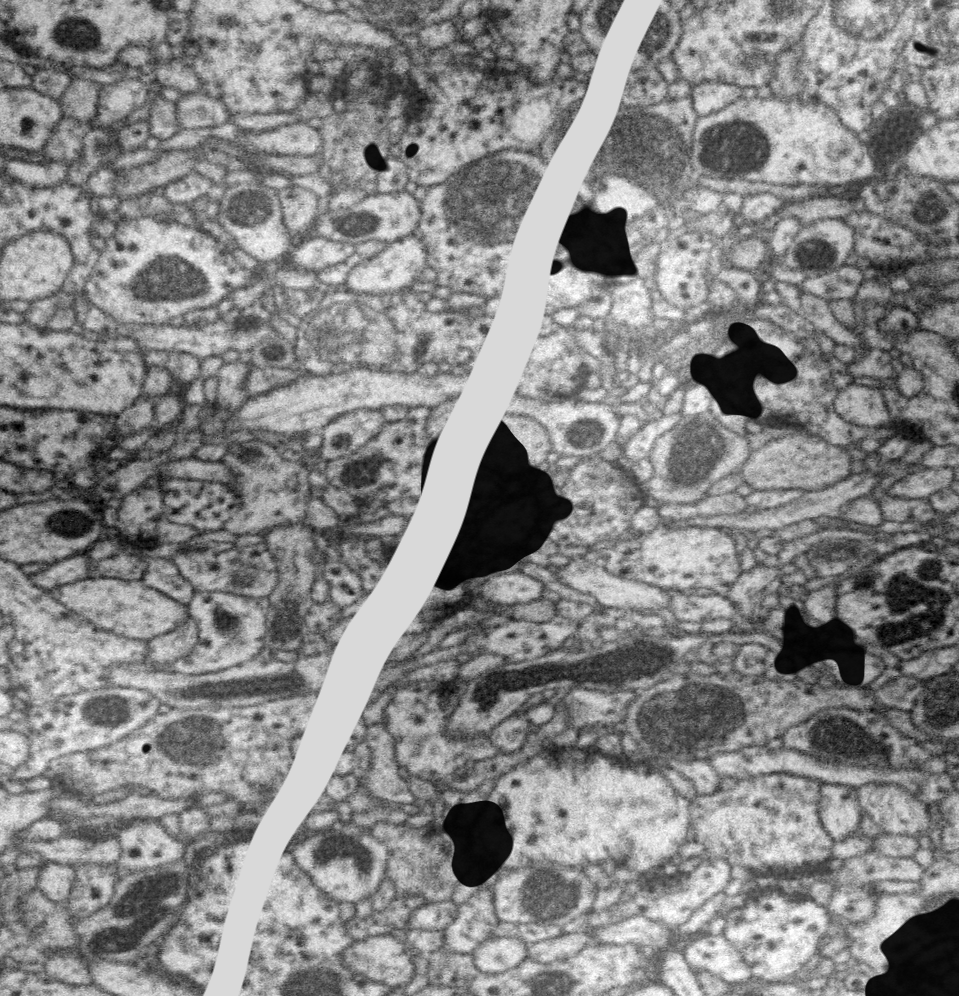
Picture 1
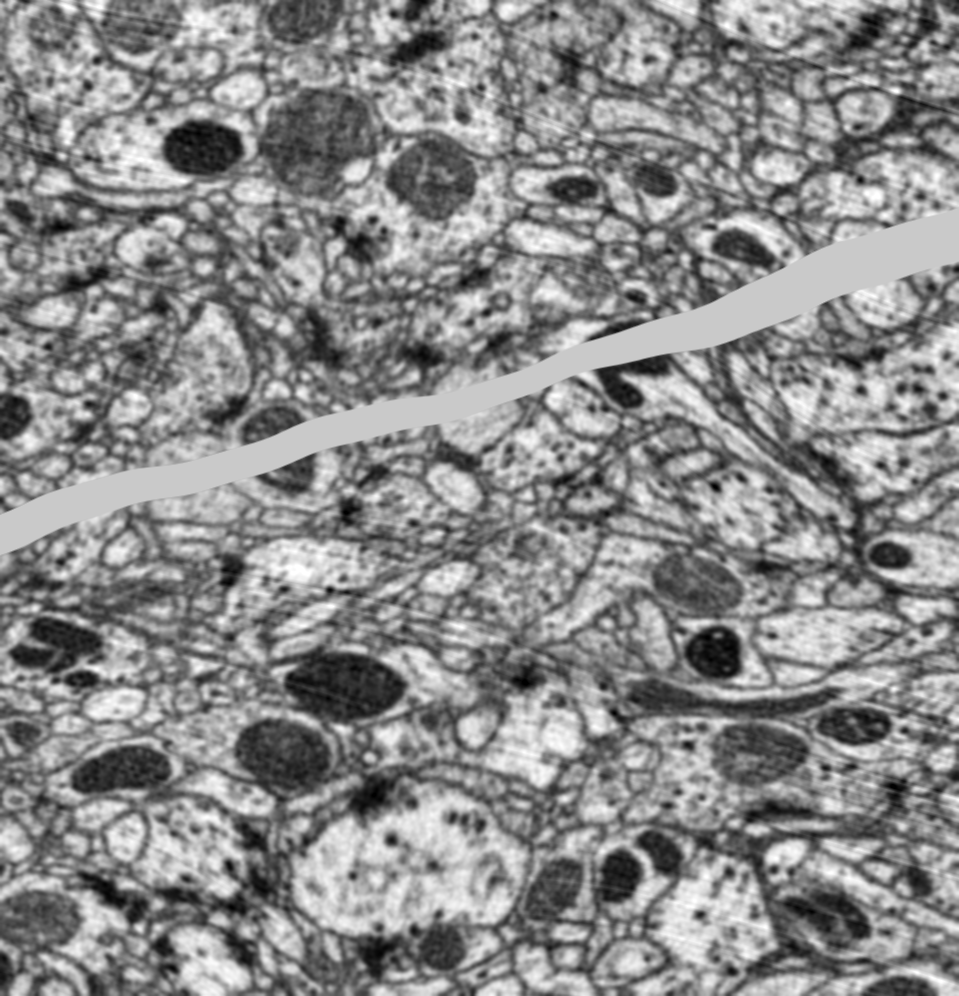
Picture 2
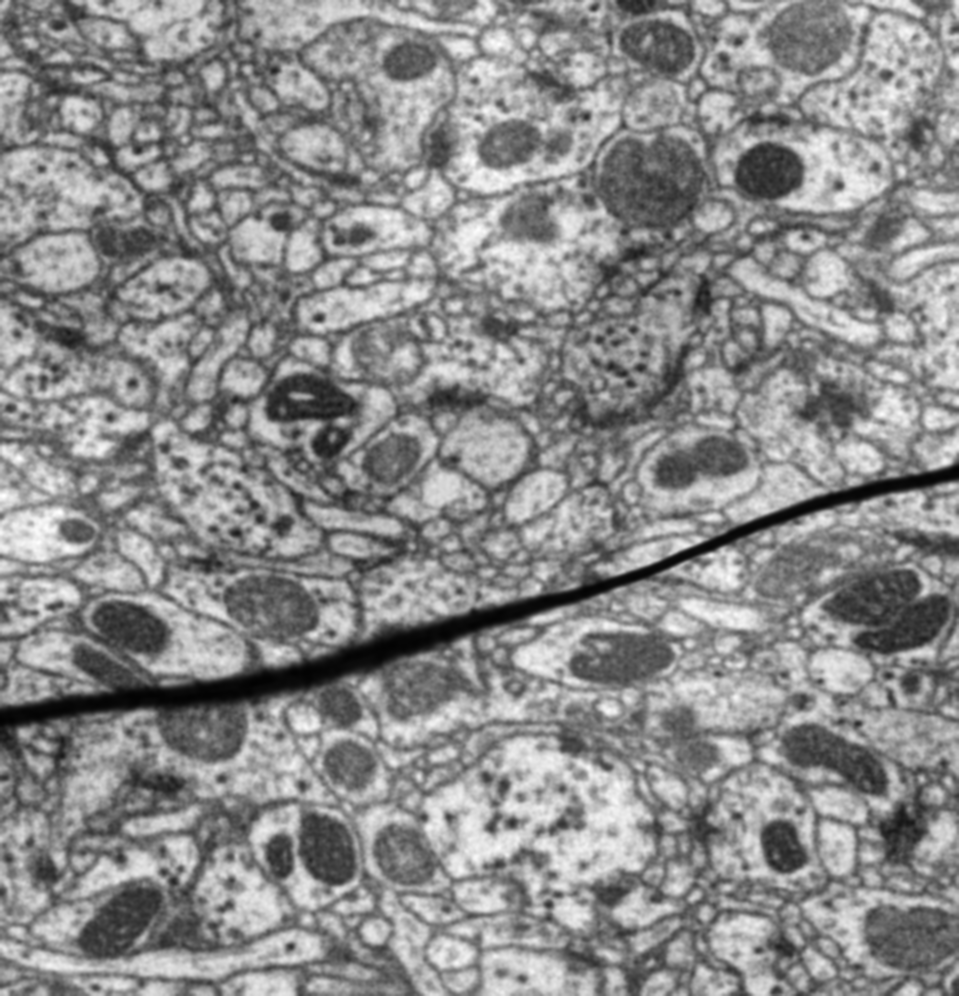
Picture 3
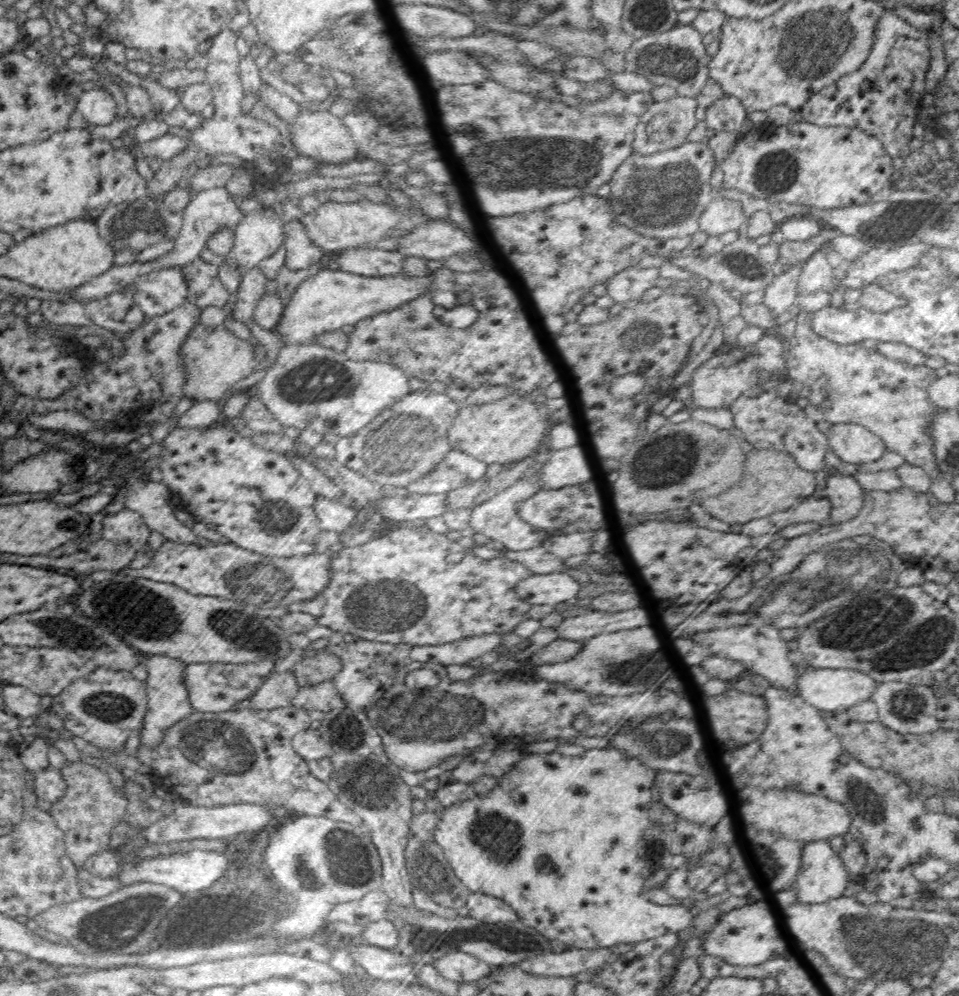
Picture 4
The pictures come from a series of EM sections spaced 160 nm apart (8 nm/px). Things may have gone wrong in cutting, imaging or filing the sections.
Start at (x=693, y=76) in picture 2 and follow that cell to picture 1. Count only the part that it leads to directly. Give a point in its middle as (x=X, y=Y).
(x=174, y=74)

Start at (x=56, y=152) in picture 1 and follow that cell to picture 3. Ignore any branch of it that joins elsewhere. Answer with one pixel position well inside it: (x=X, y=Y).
(x=121, y=126)

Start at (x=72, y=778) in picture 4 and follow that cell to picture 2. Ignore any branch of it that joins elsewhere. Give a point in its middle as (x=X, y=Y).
(x=717, y=767)

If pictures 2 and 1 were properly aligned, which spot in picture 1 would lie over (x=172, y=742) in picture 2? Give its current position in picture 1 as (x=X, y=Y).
(x=803, y=712)

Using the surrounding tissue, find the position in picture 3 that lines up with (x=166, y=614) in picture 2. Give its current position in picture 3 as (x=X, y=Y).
(x=787, y=569)

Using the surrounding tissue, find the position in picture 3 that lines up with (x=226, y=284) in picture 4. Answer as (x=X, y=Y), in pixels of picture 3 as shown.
(x=223, y=295)

